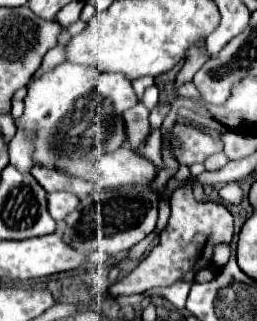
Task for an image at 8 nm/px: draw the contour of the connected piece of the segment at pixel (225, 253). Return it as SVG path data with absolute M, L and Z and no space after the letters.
M221 243L214 248L212 261L218 266L223 266L229 260L230 255L231 255L230 246Z

